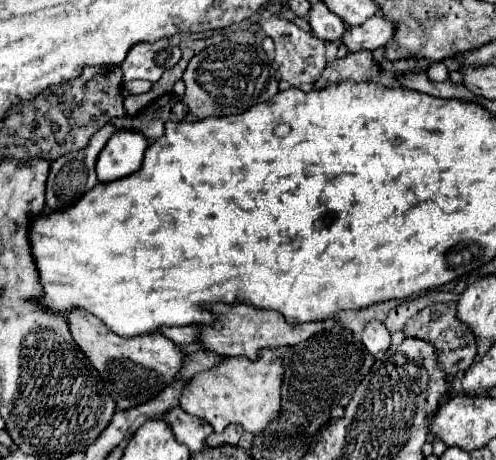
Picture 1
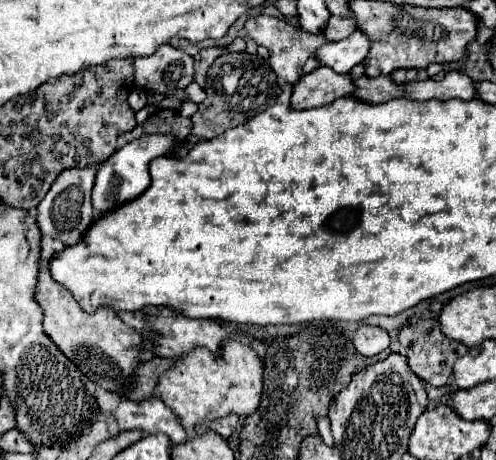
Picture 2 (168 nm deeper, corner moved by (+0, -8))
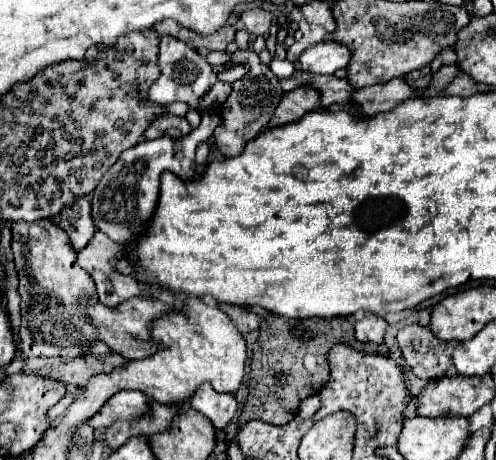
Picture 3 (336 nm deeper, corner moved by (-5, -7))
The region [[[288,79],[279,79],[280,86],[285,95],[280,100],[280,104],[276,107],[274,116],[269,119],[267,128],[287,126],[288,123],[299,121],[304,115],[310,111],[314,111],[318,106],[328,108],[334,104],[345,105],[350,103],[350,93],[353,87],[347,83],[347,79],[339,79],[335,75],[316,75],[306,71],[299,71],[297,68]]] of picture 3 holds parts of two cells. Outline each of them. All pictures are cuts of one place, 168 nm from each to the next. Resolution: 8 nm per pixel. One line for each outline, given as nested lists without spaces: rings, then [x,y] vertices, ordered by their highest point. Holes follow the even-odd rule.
[[[297,68],[288,79],[279,79],[284,92],[292,91],[297,87],[308,86],[318,91],[320,95],[319,107],[328,108],[334,104],[345,105],[350,103],[350,93],[353,87],[347,79],[339,79],[335,75],[316,75]]]
[[[301,86],[292,91],[285,92],[276,107],[274,116],[269,119],[267,128],[287,126],[288,123],[299,121],[310,111],[317,109],[320,102],[318,91],[312,87]]]

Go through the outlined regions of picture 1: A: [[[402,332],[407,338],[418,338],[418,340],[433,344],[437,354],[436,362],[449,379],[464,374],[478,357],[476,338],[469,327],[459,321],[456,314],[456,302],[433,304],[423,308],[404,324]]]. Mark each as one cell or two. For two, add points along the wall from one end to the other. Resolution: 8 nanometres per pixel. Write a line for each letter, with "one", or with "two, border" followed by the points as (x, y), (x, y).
A: one

